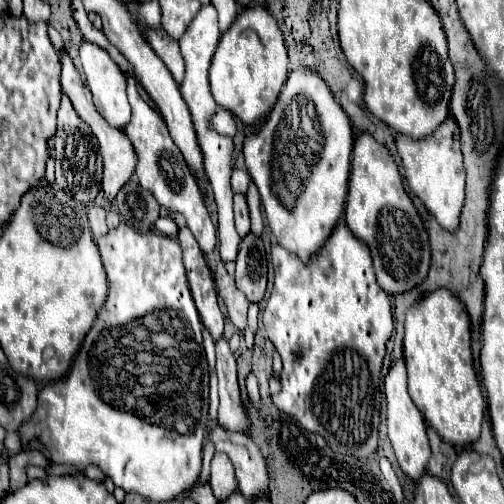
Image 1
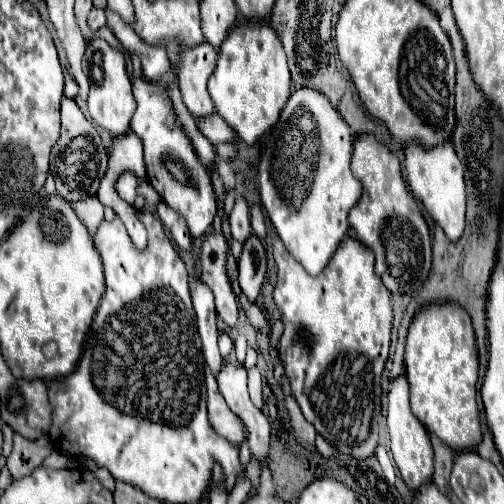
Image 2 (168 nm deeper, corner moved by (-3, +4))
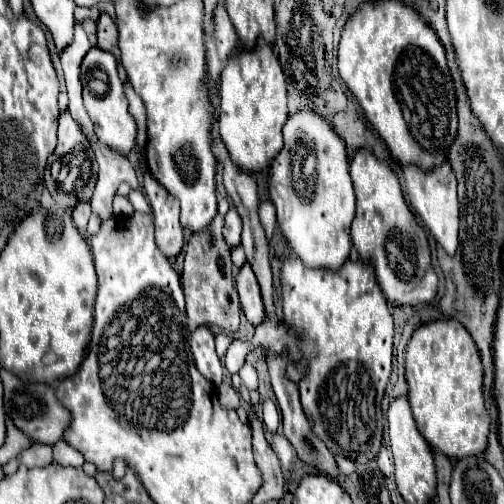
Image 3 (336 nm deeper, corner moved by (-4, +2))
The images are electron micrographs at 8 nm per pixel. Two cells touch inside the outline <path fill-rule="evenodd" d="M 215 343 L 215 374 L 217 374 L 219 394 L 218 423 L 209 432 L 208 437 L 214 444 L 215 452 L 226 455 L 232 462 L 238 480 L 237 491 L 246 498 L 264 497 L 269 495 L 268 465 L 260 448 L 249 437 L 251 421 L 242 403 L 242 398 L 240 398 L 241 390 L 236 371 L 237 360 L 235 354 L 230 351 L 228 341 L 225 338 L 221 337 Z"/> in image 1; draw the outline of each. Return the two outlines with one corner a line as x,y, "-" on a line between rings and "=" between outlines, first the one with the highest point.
221,337
215,341
216,369
218,379
218,423
232,432
250,434
251,421
240,398
235,354
230,351
228,341
=
220,423
214,425
208,437
214,444
215,452
222,453
228,457
234,467
238,480
237,491
246,498
260,498
269,495
269,473
265,456
262,455
260,448
251,440
249,435
243,432
232,432

